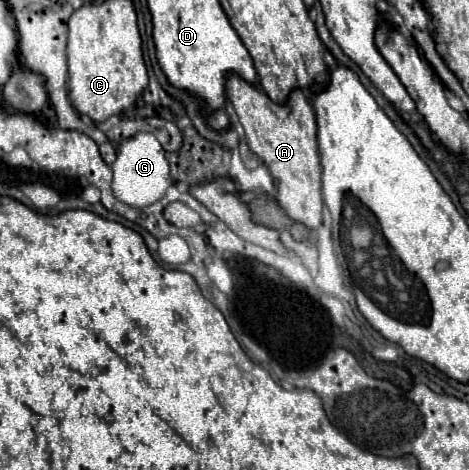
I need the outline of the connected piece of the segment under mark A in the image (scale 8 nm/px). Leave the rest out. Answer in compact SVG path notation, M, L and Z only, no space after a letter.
M229 76L227 98L233 104L247 134L247 146L257 158L263 160L273 180L277 182L279 206L293 222L317 230L323 224L321 162L317 150L317 120L305 92L293 90L289 102L285 106L279 106L257 86L241 80L239 76Z

